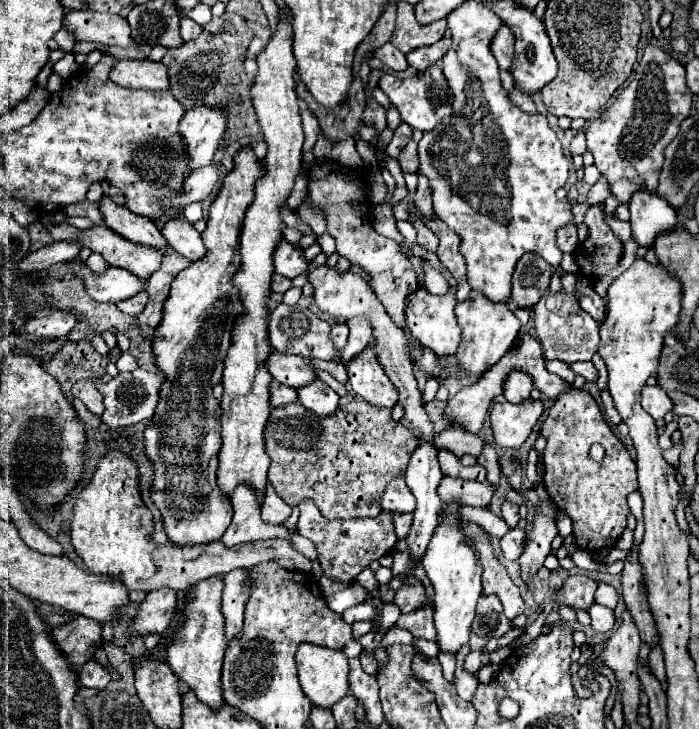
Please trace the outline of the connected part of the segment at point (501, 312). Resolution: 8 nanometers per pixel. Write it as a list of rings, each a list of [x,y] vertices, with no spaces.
[[[471,290],[469,298],[455,306],[455,316],[457,324],[461,326],[461,344],[457,348],[457,360],[459,368],[465,374],[481,376],[483,372],[493,368],[493,364],[497,364],[497,360],[501,360],[501,356],[511,348],[521,328],[521,322],[509,310],[507,304],[495,304],[493,300],[485,298],[483,292],[477,290]]]

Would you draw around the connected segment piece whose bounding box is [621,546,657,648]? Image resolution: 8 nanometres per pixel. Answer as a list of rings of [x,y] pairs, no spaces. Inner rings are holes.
[[[639,546],[631,550],[631,554],[625,558],[625,570],[621,572],[621,584],[623,584],[623,598],[629,608],[629,614],[633,616],[633,622],[637,624],[641,642],[649,644],[653,648],[657,644],[657,630],[653,616],[649,614],[649,604],[647,604],[647,594],[643,586],[643,572],[641,564],[637,558]]]

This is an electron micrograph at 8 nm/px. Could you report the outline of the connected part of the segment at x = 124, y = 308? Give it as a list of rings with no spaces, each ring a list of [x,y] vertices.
[[[143,290],[143,292],[139,292],[137,296],[131,296],[129,300],[117,302],[117,308],[119,308],[121,312],[129,314],[129,316],[137,316],[137,314],[145,308],[145,304],[147,304],[147,292]]]

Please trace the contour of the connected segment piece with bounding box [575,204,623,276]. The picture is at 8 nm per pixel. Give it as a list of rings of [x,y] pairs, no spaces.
[[[601,204],[587,210],[585,224],[591,228],[591,234],[577,246],[575,260],[587,276],[601,276],[619,264],[623,244],[607,226]]]

